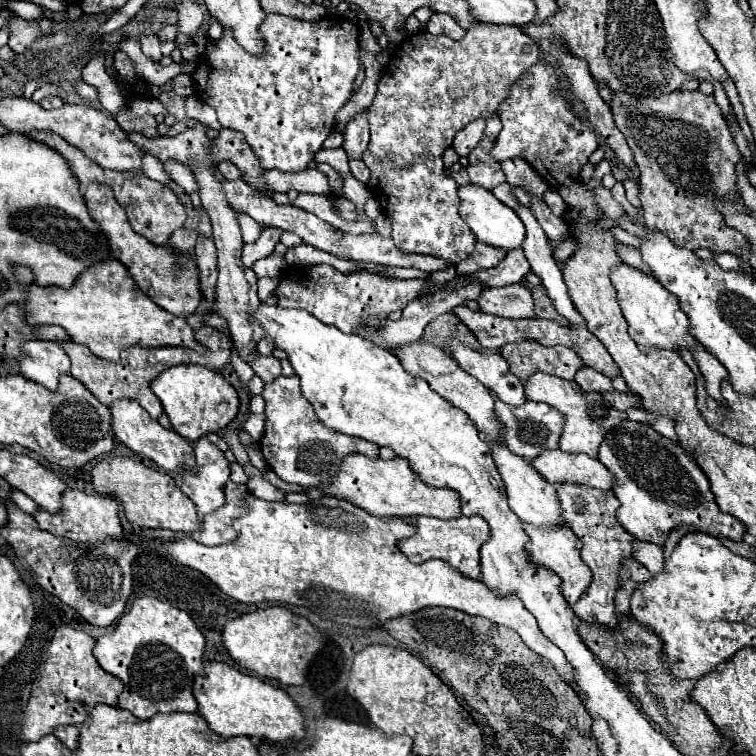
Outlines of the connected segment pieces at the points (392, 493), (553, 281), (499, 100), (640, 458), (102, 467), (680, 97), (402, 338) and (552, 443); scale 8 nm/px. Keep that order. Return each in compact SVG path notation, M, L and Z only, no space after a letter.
M352 453L344 457L338 473L320 485L324 495L336 495L338 499L346 499L356 507L368 511L376 517L408 517L408 515L428 515L436 519L452 519L460 515L460 497L452 489L440 489L432 485L424 485L404 457L394 459L370 459L360 453Z
M508 183L498 185L496 191L492 191L492 193L494 193L494 197L500 199L504 205L508 205L510 209L514 209L516 215L522 219L522 223L524 223L524 227L526 227L526 241L524 241L524 247L522 247L522 249L524 249L524 255L526 255L526 259L528 259L528 263L530 263L532 273L538 275L540 281L542 281L542 285L546 287L546 293L550 295L550 301L552 301L552 305L556 307L556 311L558 311L562 317L566 317L572 327L582 325L582 323L584 323L584 317L580 317L580 313L576 311L574 303L572 303L570 297L568 297L568 287L566 287L566 283L564 283L564 279L562 279L562 271L560 271L558 263L554 261L552 247L550 247L550 243L548 243L548 237L546 237L546 233L542 231L542 227L538 225L538 221L536 221L536 217L532 215L532 211L530 211L528 207L524 207L522 203L518 203L518 199L510 193L510 185L508 185Z
M486 23L472 25L460 41L454 41L446 35L420 31L408 35L398 45L398 49L400 51L394 53L384 67L382 79L378 83L378 93L374 97L374 103L368 107L370 145L362 159L372 173L372 181L380 181L380 188L388 197L390 207L386 207L386 215L392 221L394 245L404 253L440 257L456 265L472 253L476 237L458 213L458 185L444 173L442 155L452 145L454 135L462 127L480 117L490 119L500 115L500 105L506 101L512 83L528 75L530 67L538 63L540 49L538 43L532 41L520 27Z
M624 419L604 435L598 459L614 475L612 491L620 501L616 517L634 537L664 545L670 529L680 523L692 523L702 533L714 537L728 537L734 541L744 537L744 523L730 513L722 513L716 505L704 471L684 457L684 449L656 433L648 423Z
M108 455L92 469L92 487L98 493L116 497L126 513L126 519L136 527L148 529L172 529L172 531L194 531L200 529L198 511L190 497L186 497L176 479L164 471L146 467L142 461L126 455Z
M676 91L662 97L632 97L628 93L612 93L610 103L616 127L626 137L634 161L640 169L640 201L642 201L642 217L646 227L658 229L664 235L670 237L680 247L686 249L698 249L706 247L714 253L734 253L734 255L748 255L748 245L744 243L744 237L726 227L722 215L712 205L712 201L718 199L738 199L736 189L736 173L734 165L740 159L740 153L734 145L734 139L730 135L730 129L720 113L720 107L716 105L712 95L704 95L700 91Z
M474 283L474 285L462 287L462 289L442 289L442 291L436 291L436 293L432 293L432 295L426 295L426 297L420 297L420 299L410 301L410 303L404 307L404 311L402 311L402 319L398 319L398 321L386 319L386 321L384 321L384 327L382 327L380 331L376 331L376 329L370 331L368 327L360 327L360 329L354 329L354 333L360 335L360 337L364 337L364 339L370 339L372 343L382 345L384 349L398 347L398 345L408 343L408 341L418 341L418 339L422 337L422 333L424 333L424 327L426 327L434 317L438 317L438 315L442 315L442 313L446 313L446 311L452 311L454 307L462 305L466 299L478 299L476 295L480 295L482 289L484 289L482 285Z
M492 393L492 397L496 401L496 419L502 423L504 443L508 445L508 449L512 449L512 453L524 457L526 461L532 461L544 449L556 449L558 447L560 431L564 425L564 415L560 415L560 411L552 409L546 403L536 403L536 401L526 401L524 405L514 407L514 405L500 401L496 397L496 393Z

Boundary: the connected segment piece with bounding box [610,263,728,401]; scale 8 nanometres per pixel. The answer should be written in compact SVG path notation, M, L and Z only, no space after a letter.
M620 263L612 269L610 273L610 279L612 279L612 285L616 287L618 291L618 301L620 301L620 307L622 307L622 313L628 321L628 331L630 331L630 337L642 347L660 347L660 349L676 349L676 347L686 347L692 351L704 379L706 379L706 391L708 395L712 395L716 401L722 401L722 395L720 395L720 383L724 379L728 379L728 371L724 369L724 365L704 349L704 345L700 345L700 341L696 341L692 335L690 335L690 321L688 321L688 315L684 315L684 311L680 309L678 305L678 299L668 293L652 275L646 275L642 273L640 269L634 269L632 265L628 263Z

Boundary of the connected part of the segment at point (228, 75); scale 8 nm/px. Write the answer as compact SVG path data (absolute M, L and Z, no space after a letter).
M268 13L258 31L266 43L266 49L260 57L242 49L242 45L232 37L232 29L224 29L222 37L212 41L210 49L202 55L196 71L192 73L196 95L218 113L222 127L240 131L244 135L262 169L300 173L322 149L324 139L334 129L336 113L354 91L354 81L360 69L358 25L348 19L324 17L322 21L300 21L278 13Z

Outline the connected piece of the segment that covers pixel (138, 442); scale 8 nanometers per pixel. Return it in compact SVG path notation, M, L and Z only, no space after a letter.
M132 399L114 401L110 405L110 413L112 413L112 429L114 429L116 437L124 445L128 445L134 453L150 457L154 463L158 463L168 473L188 471L194 465L194 461L192 461L192 443L186 441L184 437L176 435L172 429L162 427L156 419L152 419L148 415L148 411L144 411L140 407L138 401L132 401Z

